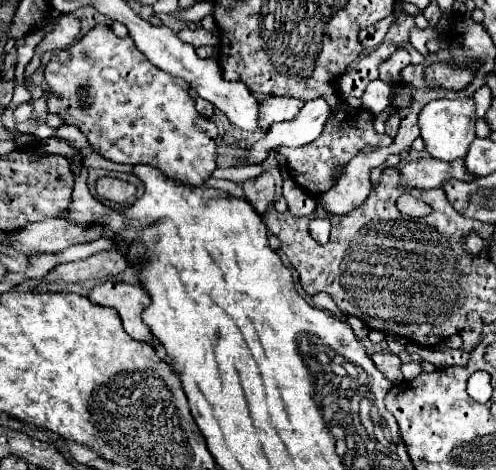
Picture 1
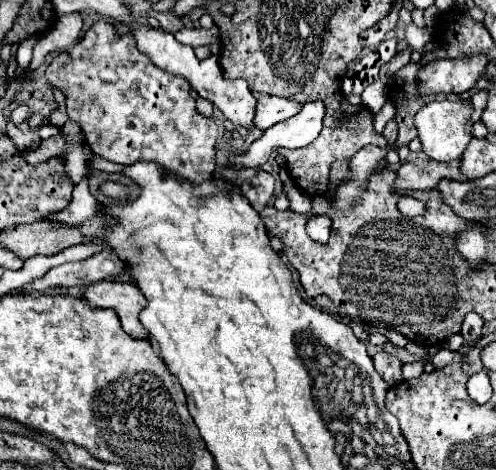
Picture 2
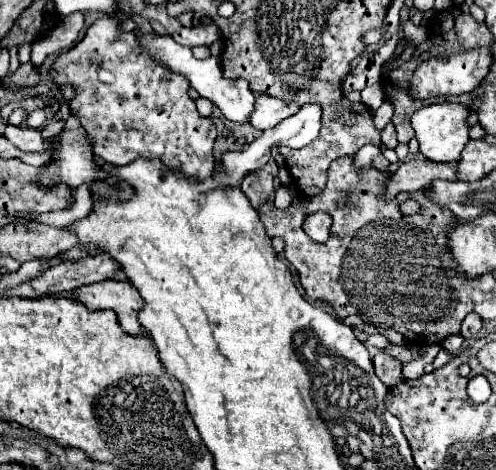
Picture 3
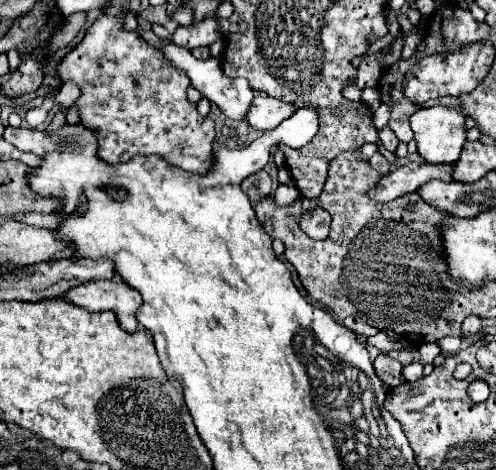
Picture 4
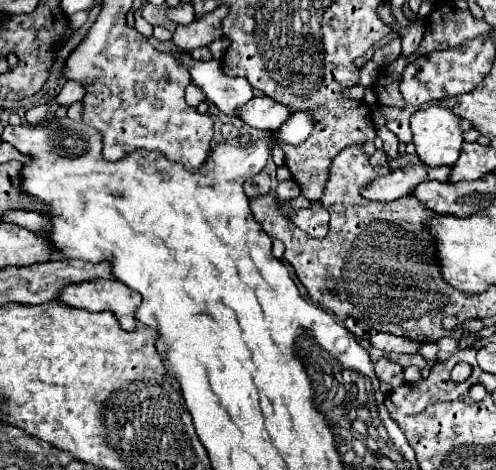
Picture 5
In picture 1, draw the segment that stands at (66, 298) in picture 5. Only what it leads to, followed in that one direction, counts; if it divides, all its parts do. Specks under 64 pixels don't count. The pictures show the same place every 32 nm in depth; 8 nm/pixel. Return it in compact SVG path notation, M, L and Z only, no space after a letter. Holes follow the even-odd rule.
M100 282L88 292L88 300L100 306L110 306L118 312L124 330L142 342L152 344L152 334L140 320L142 310L150 304L148 294L140 286L124 282Z

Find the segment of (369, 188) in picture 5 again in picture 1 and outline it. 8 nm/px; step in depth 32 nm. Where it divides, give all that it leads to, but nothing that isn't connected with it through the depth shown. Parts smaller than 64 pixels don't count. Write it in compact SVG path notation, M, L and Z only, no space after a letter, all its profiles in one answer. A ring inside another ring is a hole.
M418 158L400 168L400 186L402 188L440 188L444 180L474 180L476 176L468 174L464 160L436 160L436 158Z

